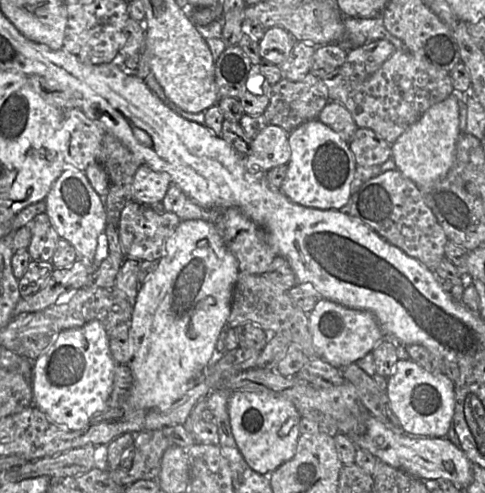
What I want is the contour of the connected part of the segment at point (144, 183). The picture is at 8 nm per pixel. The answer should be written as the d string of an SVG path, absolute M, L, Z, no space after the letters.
M140 164L132 181L132 199L148 206L159 203L171 184L168 173L154 171L148 165Z

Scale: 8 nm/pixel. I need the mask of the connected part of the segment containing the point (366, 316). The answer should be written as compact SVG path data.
M320 298L308 315L309 331L317 355L339 369L356 363L384 338L375 316L364 310L350 309L333 301Z

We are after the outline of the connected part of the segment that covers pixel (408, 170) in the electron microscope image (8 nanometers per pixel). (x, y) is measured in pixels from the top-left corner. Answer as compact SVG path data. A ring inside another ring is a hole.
M451 94L445 100L431 106L417 122L411 125L391 145L391 158L396 169L417 186L435 183L443 179L453 165L459 129L458 94Z

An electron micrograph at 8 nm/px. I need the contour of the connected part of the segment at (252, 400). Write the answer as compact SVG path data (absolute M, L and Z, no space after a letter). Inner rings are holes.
M233 391L227 409L237 447L255 472L268 477L293 458L300 436L301 416L288 399L269 393Z

